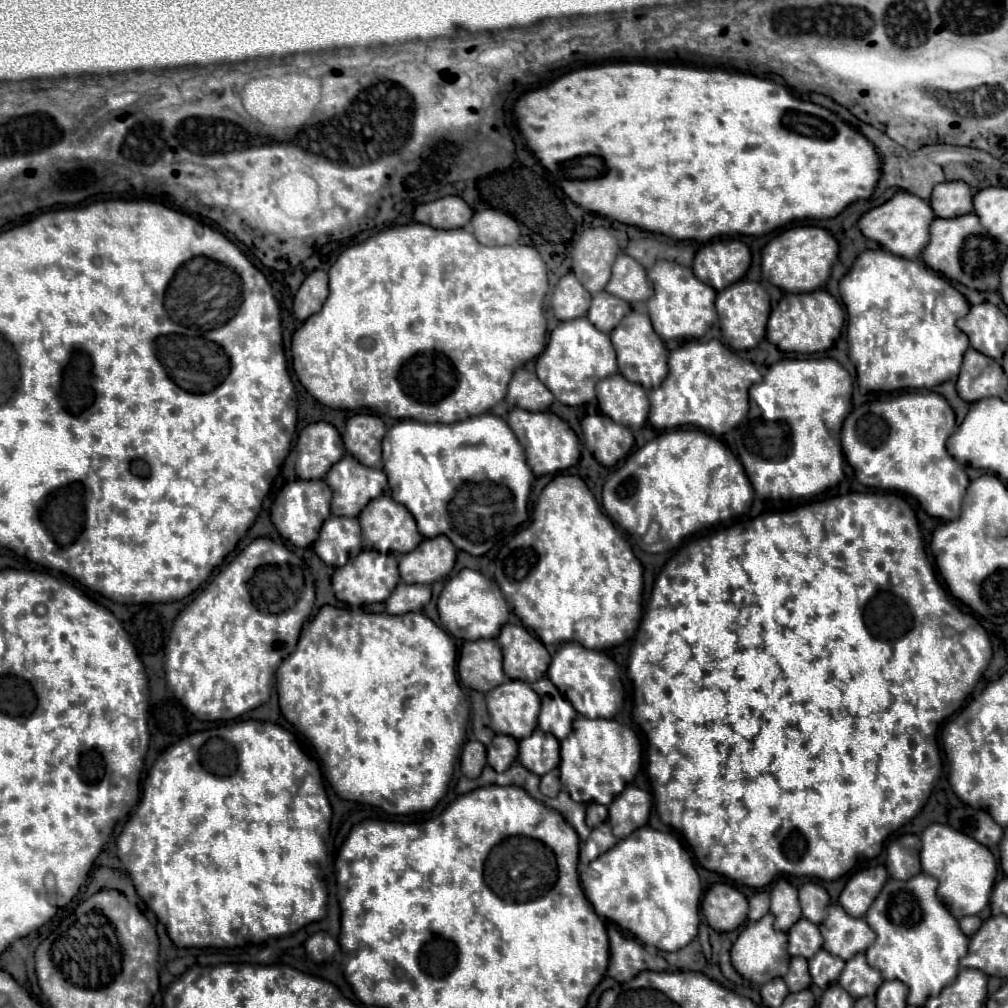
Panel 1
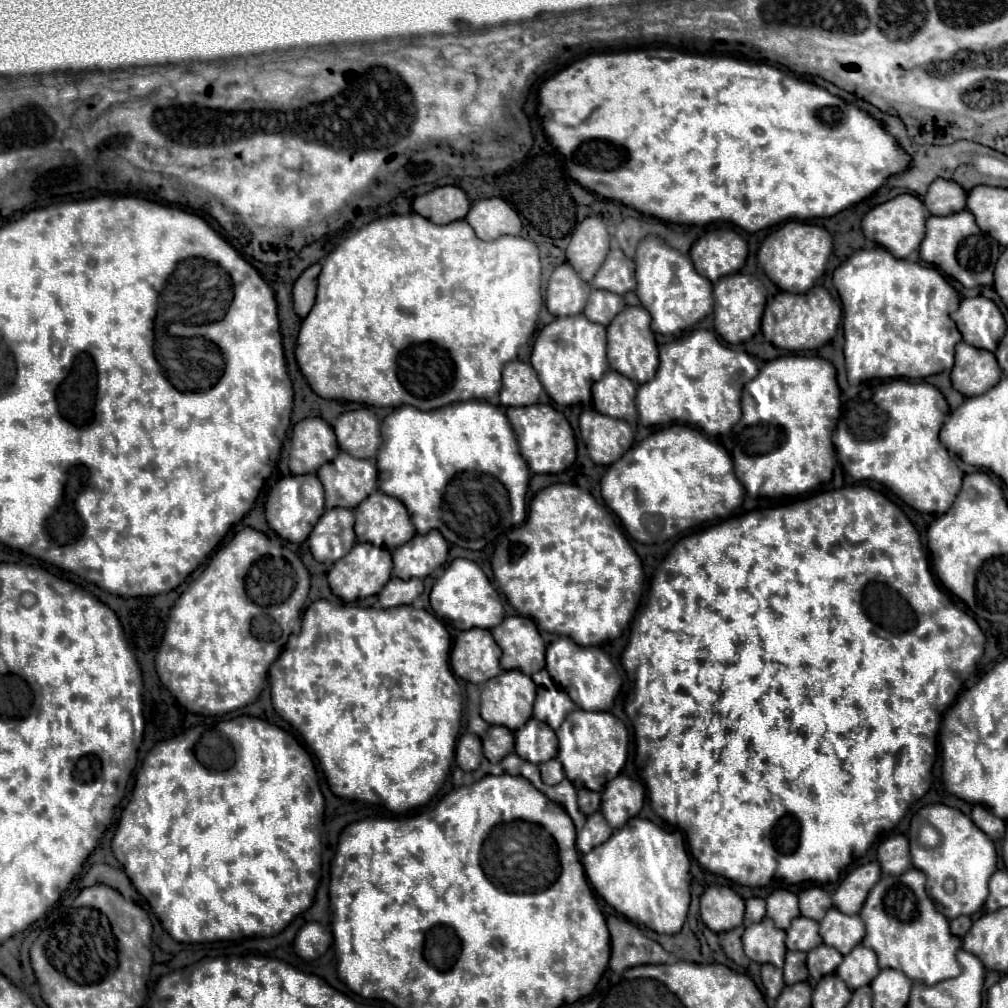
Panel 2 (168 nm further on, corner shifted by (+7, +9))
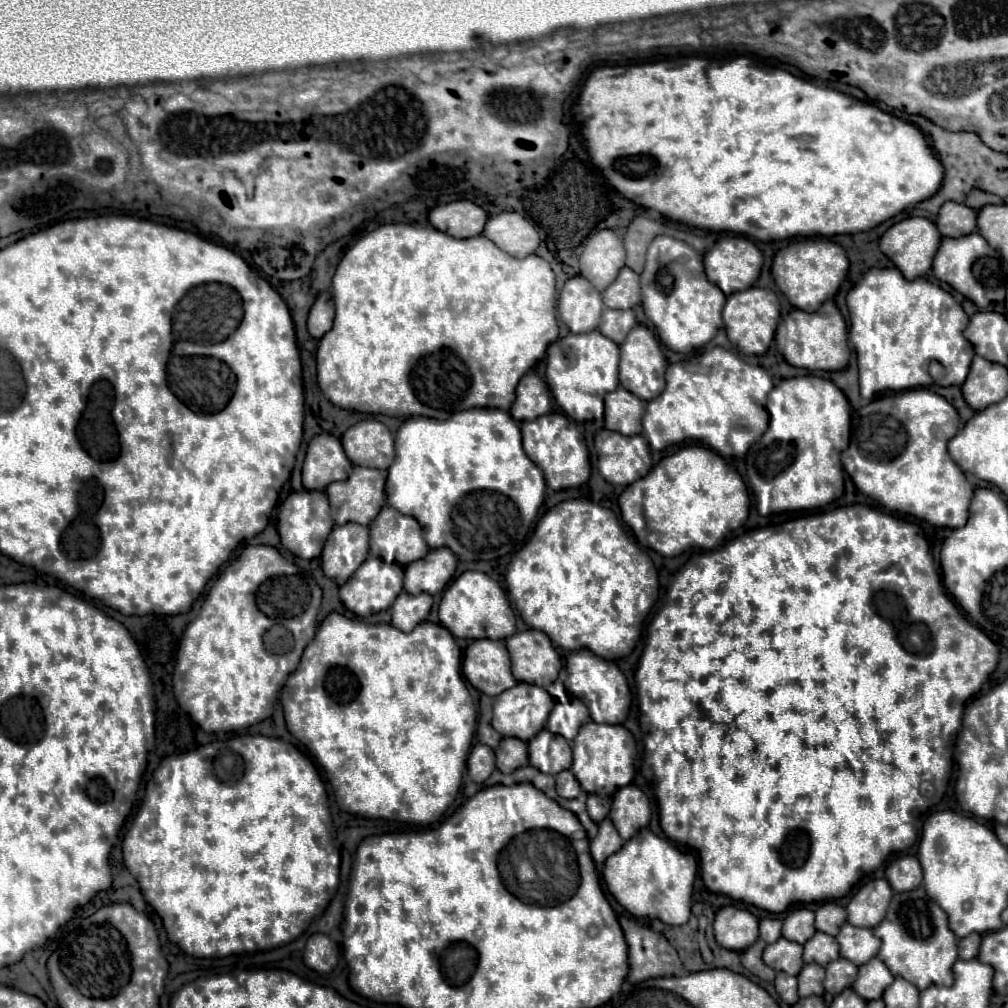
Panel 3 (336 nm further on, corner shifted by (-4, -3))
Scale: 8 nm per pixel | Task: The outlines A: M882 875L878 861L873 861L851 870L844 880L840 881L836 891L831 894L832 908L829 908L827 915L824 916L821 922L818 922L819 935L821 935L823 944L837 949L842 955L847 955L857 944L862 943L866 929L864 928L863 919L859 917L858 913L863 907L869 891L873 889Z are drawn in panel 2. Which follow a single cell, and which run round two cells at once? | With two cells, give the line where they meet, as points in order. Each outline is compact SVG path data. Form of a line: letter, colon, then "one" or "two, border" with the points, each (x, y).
A: two, border (832, 907), (837, 907), (847, 914), (857, 914)

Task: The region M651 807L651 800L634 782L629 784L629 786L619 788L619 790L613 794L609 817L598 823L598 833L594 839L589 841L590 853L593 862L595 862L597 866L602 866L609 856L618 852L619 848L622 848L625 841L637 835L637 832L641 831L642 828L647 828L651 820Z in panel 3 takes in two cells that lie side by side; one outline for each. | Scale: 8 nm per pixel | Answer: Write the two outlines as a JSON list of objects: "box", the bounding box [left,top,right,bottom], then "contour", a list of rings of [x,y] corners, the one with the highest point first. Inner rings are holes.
[{"box":[609,782,651,841],"contour":[[[634,782],[613,794],[609,817],[624,841],[637,835],[642,828],[647,828],[651,807],[651,800]]]},{"box":[589,817,625,867],"contour":[[[610,817],[602,820],[598,825],[598,833],[594,839],[589,841],[589,849],[593,862],[600,867],[609,856],[622,848],[625,841],[618,835],[618,830],[614,827],[614,823],[610,821]]]}]

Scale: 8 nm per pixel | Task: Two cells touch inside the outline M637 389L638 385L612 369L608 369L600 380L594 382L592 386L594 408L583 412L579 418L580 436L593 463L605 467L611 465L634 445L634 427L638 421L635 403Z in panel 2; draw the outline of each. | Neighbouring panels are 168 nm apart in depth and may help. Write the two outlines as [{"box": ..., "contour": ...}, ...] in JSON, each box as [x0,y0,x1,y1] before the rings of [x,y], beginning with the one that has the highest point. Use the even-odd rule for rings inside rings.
[{"box":[592,369,638,427],"contour":[[[608,369],[608,372],[605,372],[592,386],[593,409],[606,416],[625,420],[635,427],[638,421],[635,403],[637,389],[638,385],[629,378]]]},{"box":[579,409,634,466],"contour":[[[594,409],[579,418],[581,438],[592,462],[608,466],[634,445],[634,427],[625,420],[606,416]]]}]

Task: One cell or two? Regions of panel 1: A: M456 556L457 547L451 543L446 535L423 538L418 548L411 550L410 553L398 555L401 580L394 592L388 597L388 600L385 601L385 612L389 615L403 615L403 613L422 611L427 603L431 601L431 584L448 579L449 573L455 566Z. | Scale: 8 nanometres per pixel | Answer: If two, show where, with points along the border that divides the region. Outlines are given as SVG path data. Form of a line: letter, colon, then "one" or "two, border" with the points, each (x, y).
A: two, border (400, 581), (407, 584), (430, 584)

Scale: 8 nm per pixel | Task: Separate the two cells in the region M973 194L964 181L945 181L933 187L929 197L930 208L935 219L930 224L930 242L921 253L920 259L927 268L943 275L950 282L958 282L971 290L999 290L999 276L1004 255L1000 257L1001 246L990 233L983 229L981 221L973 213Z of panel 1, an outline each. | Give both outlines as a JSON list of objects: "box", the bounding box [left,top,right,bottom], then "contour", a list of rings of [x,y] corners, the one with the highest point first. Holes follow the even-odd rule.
[{"box":[929,181,973,219],"contour":[[[945,181],[933,187],[929,197],[930,208],[935,217],[949,219],[966,216],[973,212],[973,194],[968,184],[964,181]]]},{"box":[920,212,1004,290],"contour":[[[973,212],[966,216],[943,219],[935,217],[930,224],[930,242],[921,253],[920,259],[927,268],[943,275],[950,282],[958,282],[971,290],[999,290],[999,276],[1004,255],[1000,257],[1001,246],[990,233],[983,229],[981,221]]]}]

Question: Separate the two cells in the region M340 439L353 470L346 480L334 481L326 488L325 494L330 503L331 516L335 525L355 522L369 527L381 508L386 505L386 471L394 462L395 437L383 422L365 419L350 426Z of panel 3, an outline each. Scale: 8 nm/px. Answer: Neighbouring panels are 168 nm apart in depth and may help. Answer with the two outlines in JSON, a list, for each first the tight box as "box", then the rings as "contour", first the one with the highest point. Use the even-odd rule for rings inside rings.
[{"box":[340,419,394,472],"contour":[[[365,419],[353,424],[340,439],[352,465],[386,472],[394,462],[394,434],[376,419]]]},{"box":[325,465,386,527],"contour":[[[353,465],[350,476],[344,481],[334,481],[328,485],[325,494],[330,503],[331,516],[335,525],[355,522],[361,526],[369,527],[381,508],[386,505],[385,484],[386,472],[378,468],[367,468]]]}]

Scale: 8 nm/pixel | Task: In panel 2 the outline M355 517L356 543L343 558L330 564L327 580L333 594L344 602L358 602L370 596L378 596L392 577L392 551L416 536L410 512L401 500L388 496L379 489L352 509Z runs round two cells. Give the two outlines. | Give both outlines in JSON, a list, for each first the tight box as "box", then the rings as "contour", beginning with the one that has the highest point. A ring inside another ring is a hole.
[{"box":[352,489,416,551],"contour":[[[379,489],[367,496],[367,499],[352,509],[355,517],[354,531],[358,543],[370,543],[375,547],[387,548],[394,551],[397,547],[416,536],[416,531],[411,523],[410,512],[405,508],[401,500],[388,496]]]},{"box":[327,542,392,603],"contour":[[[356,542],[346,556],[330,564],[327,580],[333,594],[340,601],[353,603],[370,596],[378,596],[392,577],[392,569],[392,551],[370,543]]]}]

